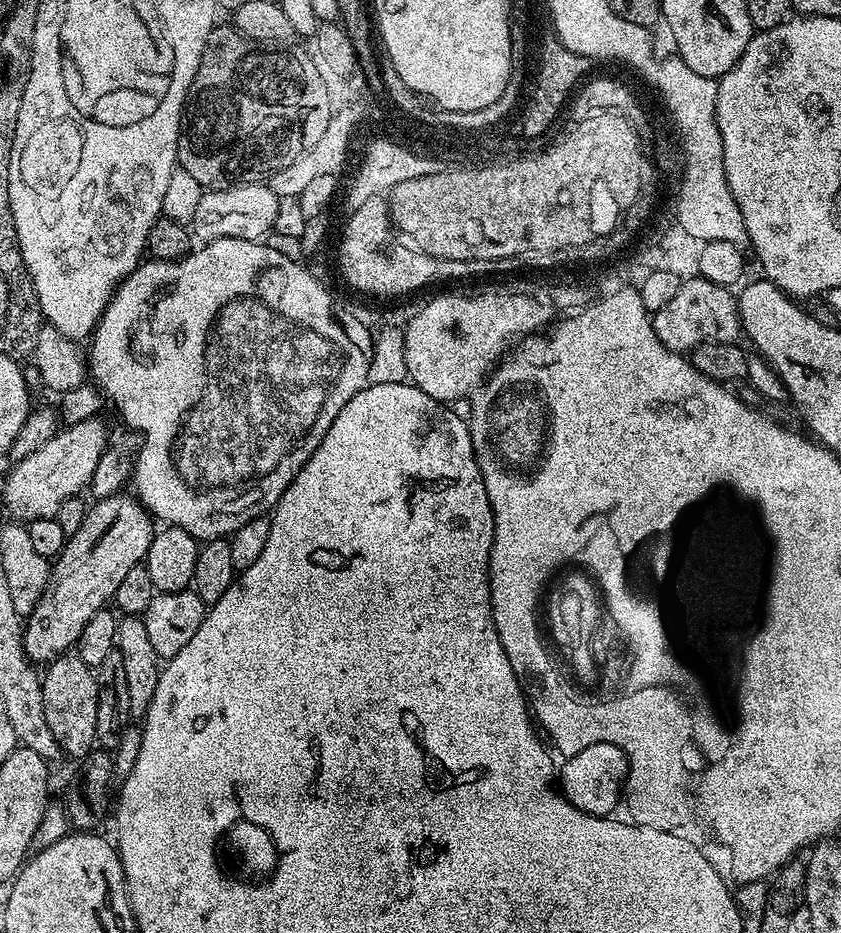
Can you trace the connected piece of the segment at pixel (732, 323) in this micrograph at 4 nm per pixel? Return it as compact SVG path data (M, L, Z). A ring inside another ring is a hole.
M685 279L676 297L668 303L668 328L659 329L660 339L677 350L696 350L709 344L731 344L739 341L742 336L740 305L733 289L721 284L715 284L712 280Z

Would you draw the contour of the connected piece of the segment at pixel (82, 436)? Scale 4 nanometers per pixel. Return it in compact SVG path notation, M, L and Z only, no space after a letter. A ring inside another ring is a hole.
M100 418L61 427L57 435L50 438L40 450L34 451L34 453L14 464L16 473L13 474L12 480L8 480L4 484L4 496L8 499L8 508L16 515L13 517L20 522L41 520L47 516L59 517L61 507L67 504L69 500L79 497L80 491L83 488L85 491L91 485L92 476L95 474L96 468L101 467L106 455L104 447L107 444L108 432L104 429L104 424Z

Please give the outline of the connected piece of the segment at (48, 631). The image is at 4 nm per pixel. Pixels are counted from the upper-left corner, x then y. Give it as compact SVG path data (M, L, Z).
M117 494L114 496L107 496L105 500L96 500L93 503L93 508L91 505L90 510L85 511L84 521L82 526L77 532L71 533L67 542L64 543L64 549L61 550L58 559L55 561L56 569L51 569L50 572L50 584L52 580L52 589L45 591L41 595L40 599L36 601L34 607L31 609L30 615L32 617L27 617L26 623L24 624L24 653L28 655L29 660L33 662L39 662L39 660L44 660L43 662L51 662L56 659L57 656L63 656L75 645L76 639L82 634L82 630L86 630L86 622L90 622L90 618L94 618L94 614L99 610L99 608L105 607L115 597L118 586L122 586L122 582L126 578L126 574L130 574L130 570L141 567L145 563L148 551L152 545L152 540L154 537L154 525L153 517L150 515L147 508L140 503L139 499L135 495L129 494L129 496L124 496L125 494Z

